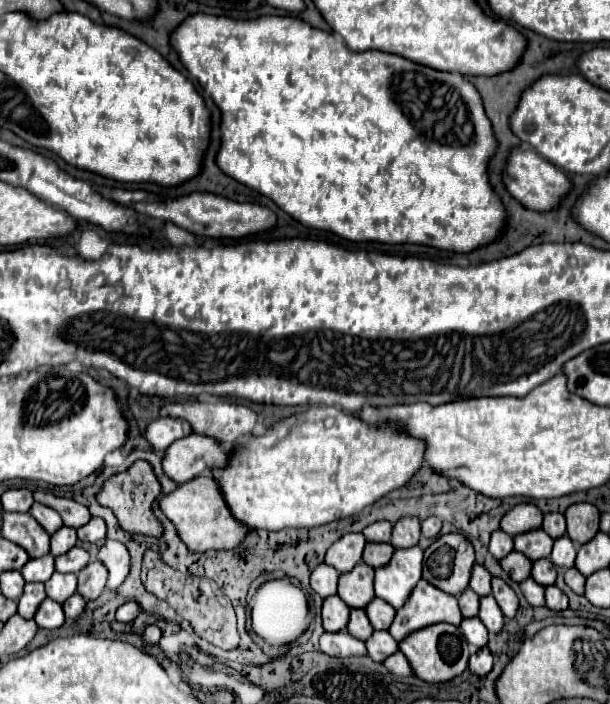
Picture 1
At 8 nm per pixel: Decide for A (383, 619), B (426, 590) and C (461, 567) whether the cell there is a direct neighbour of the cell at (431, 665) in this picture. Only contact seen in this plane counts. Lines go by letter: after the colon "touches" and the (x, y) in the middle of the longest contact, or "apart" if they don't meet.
A: apart
B: touches (427, 626)
C: apart

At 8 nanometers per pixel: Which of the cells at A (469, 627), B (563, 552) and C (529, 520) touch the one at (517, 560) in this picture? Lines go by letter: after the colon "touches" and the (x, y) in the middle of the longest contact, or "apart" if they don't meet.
A: apart
B: apart
C: apart

